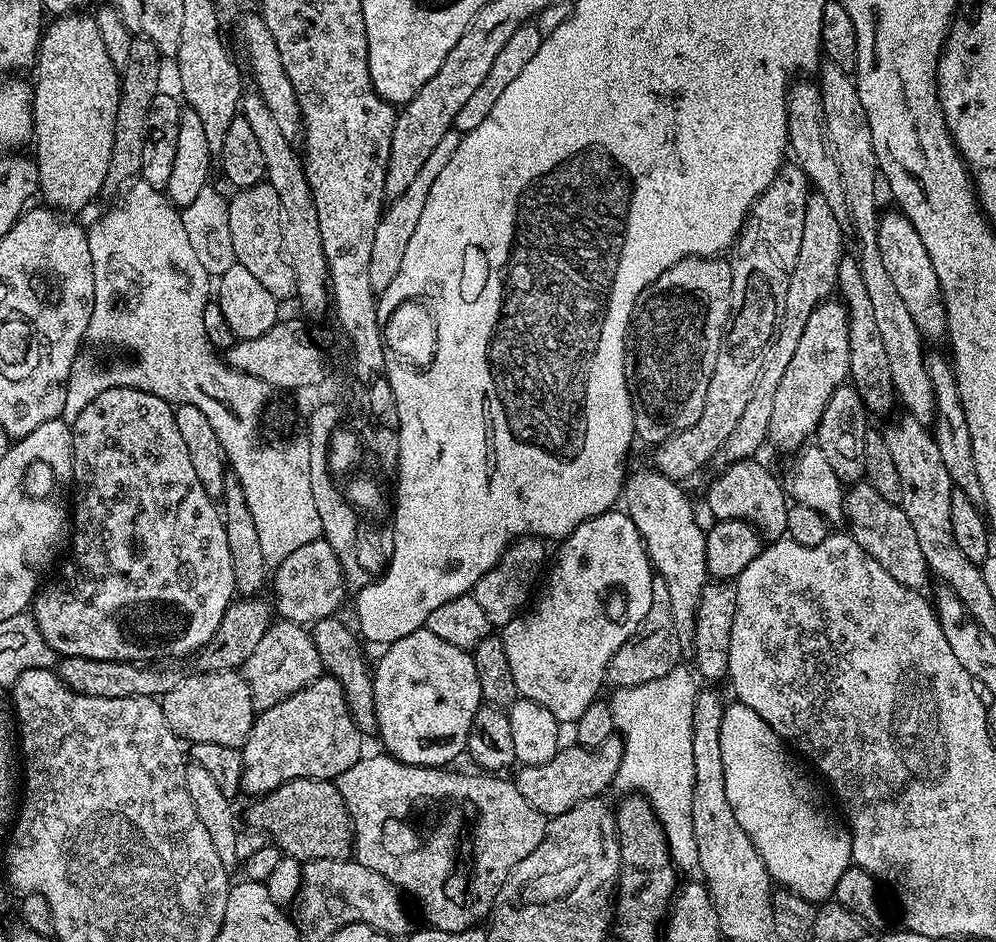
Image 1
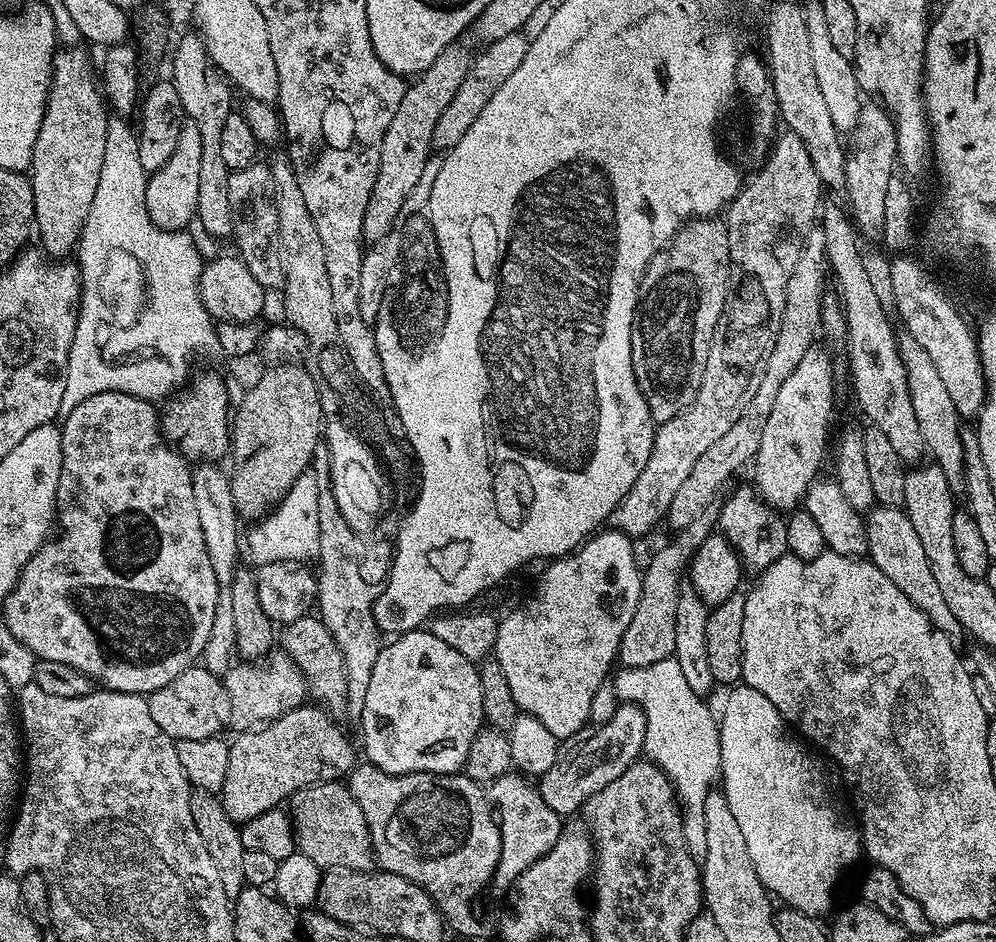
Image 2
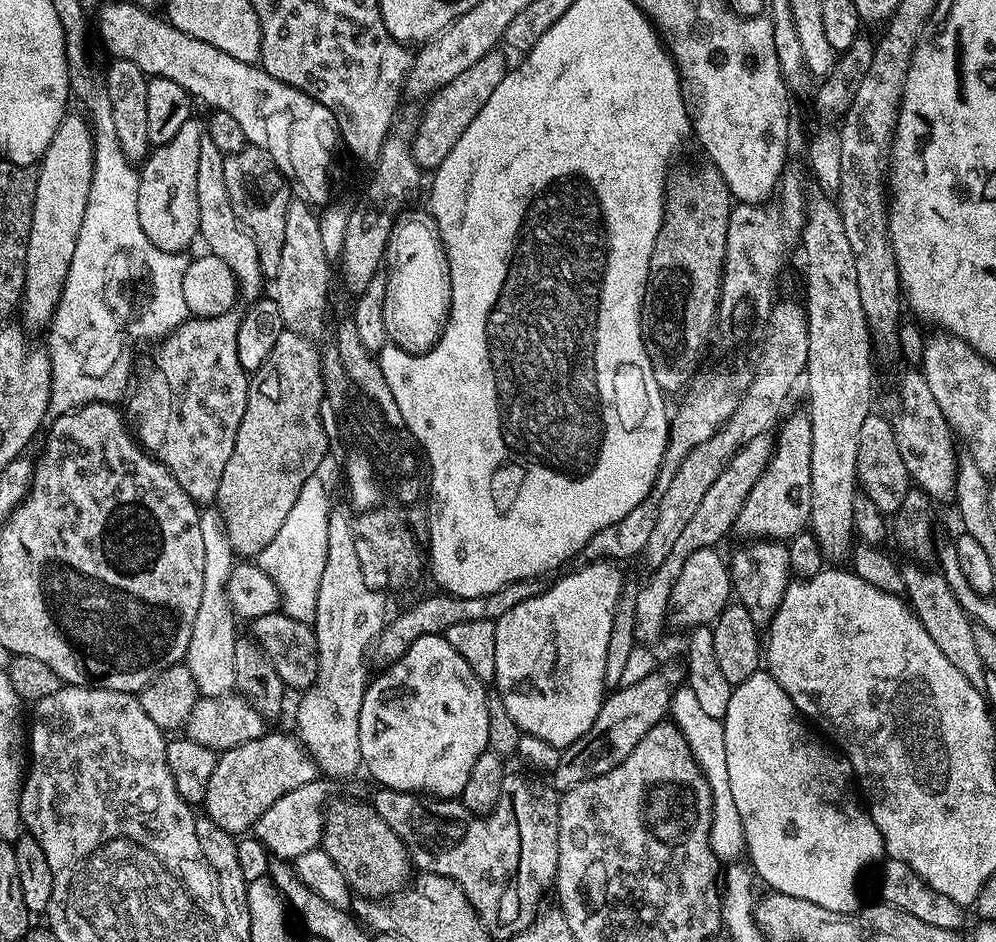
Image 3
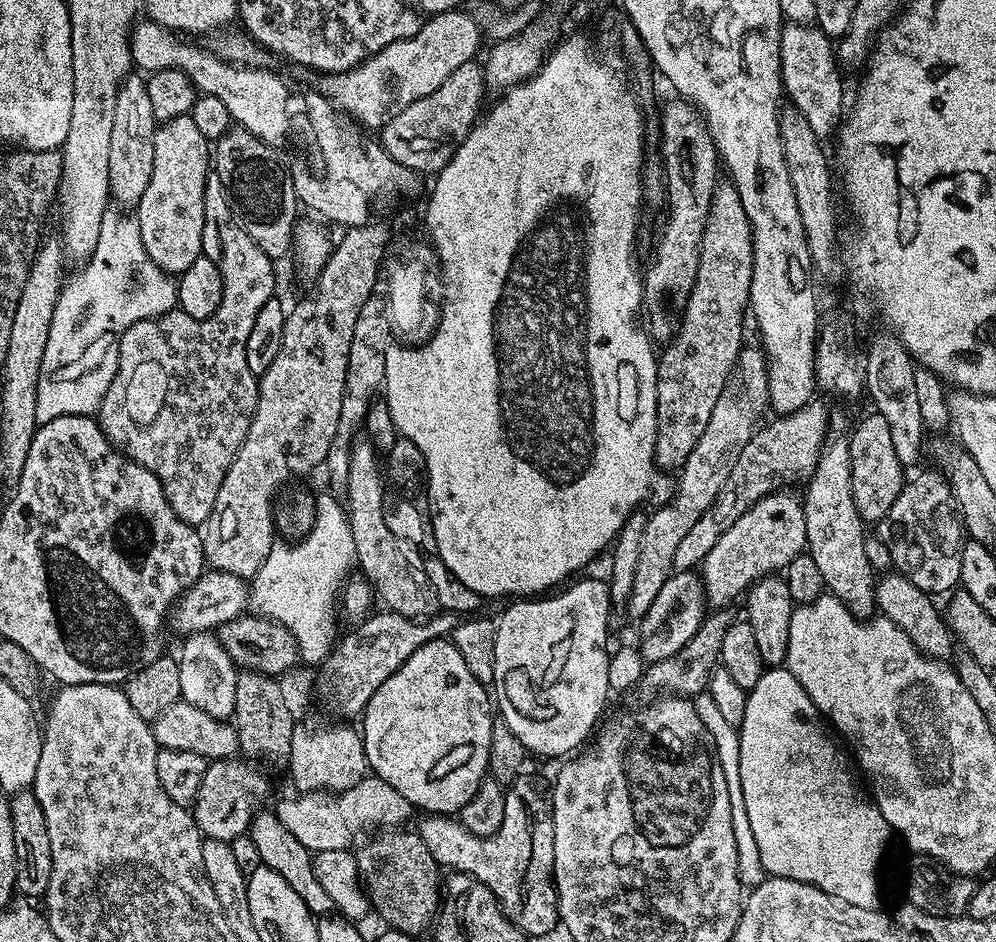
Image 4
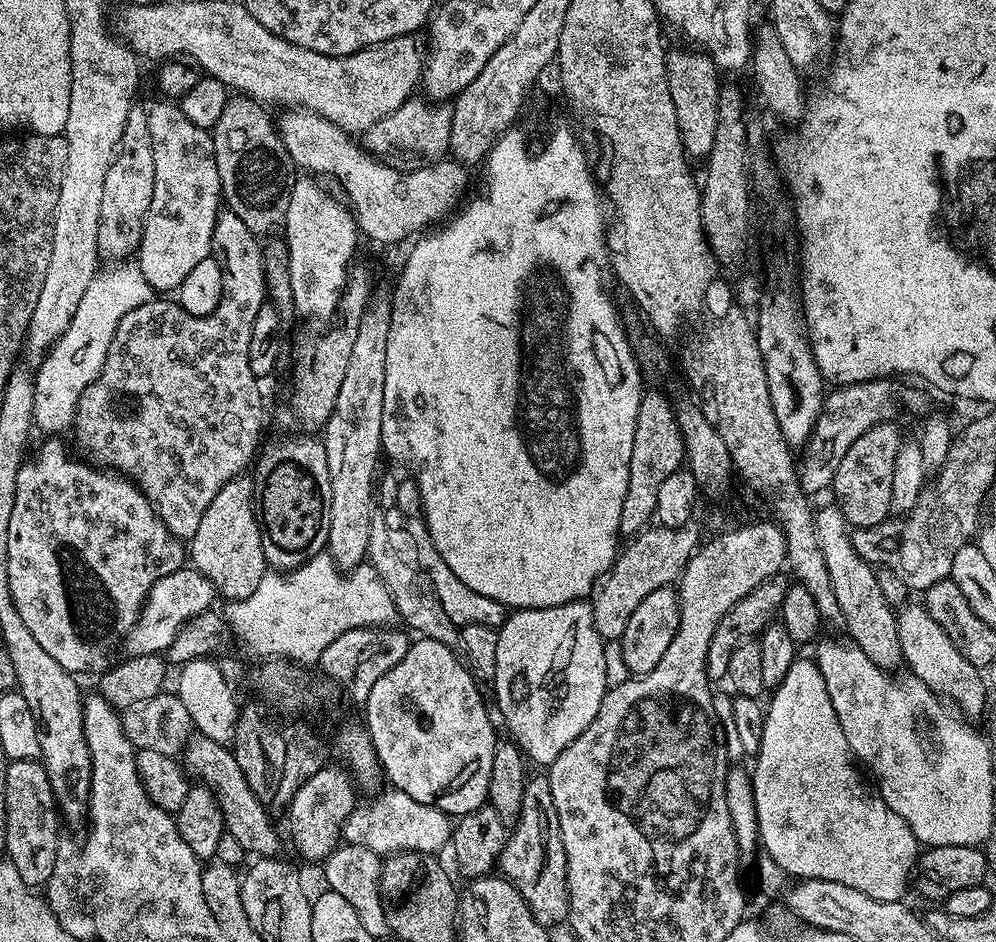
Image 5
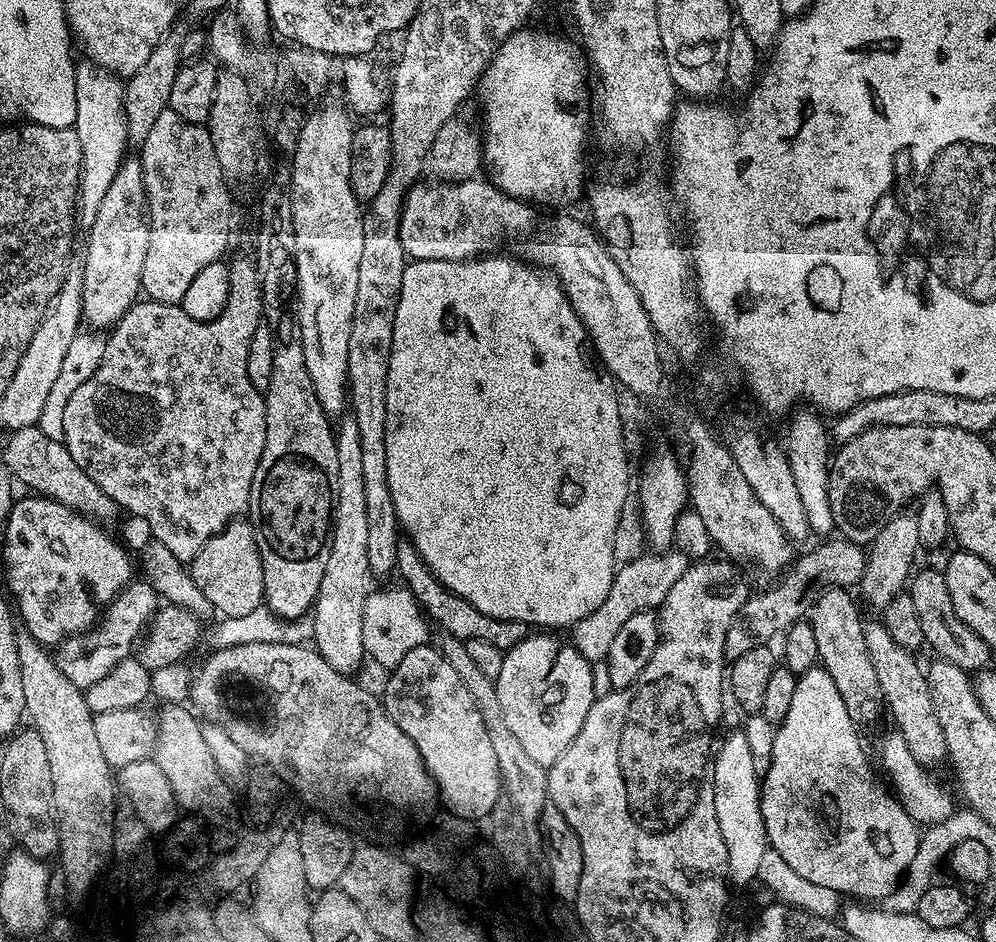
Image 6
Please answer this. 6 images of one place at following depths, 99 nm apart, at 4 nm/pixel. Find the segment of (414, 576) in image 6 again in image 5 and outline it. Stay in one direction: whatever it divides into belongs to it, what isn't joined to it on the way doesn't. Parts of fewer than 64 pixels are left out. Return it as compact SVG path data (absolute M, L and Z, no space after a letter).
M407 479L400 480L393 486L392 508L404 519L402 529L406 535L412 537L415 553L418 554L417 565L430 578L434 593L438 596L438 602L442 602L450 622L454 622L459 629L466 626L486 626L499 630L510 615L509 609L494 598L486 598L486 594L478 594L478 590L470 590L470 586L466 586L466 582L462 582L462 578L458 578L458 574L454 574L450 566L446 566L442 554L438 554L438 546L434 546L430 538L430 530L428 523L424 521L424 510L420 506L420 491L416 489L415 479Z

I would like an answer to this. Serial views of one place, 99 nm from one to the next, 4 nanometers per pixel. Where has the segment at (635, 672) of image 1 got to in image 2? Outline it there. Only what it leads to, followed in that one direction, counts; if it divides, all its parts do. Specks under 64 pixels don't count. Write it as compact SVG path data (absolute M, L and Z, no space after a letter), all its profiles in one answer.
M711 515L699 516L695 522L679 529L669 544L664 544L642 568L640 581L642 594L638 598L638 610L634 610L634 618L630 618L630 626L626 626L626 634L622 634L619 663L625 668L638 666L654 666L654 662L673 657L675 650L674 628L678 609L678 594L682 577L692 563L692 556L702 546L706 537L713 535L714 520Z

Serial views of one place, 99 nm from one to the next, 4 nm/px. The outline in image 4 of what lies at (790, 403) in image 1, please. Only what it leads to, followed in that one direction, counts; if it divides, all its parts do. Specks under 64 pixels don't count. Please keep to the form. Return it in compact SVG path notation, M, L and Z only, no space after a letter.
M792 490L771 492L769 496L763 496L761 500L751 504L746 514L742 514L742 518L738 518L738 522L734 522L734 526L730 526L730 530L726 530L726 534L722 534L718 542L714 542L710 554L706 554L702 565L704 598L713 609L723 609L732 604L731 600L739 601L756 581L784 570L793 558L807 549L804 505L799 495L795 496L788 491Z

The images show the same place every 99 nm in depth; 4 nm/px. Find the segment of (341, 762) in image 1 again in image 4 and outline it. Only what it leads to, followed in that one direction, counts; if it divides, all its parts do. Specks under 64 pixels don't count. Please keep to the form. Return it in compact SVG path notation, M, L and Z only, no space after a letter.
M244 758L213 760L209 763L202 786L198 786L198 798L190 809L201 837L230 842L251 829L252 817L263 805L260 803L268 792L268 780L259 770L255 763Z

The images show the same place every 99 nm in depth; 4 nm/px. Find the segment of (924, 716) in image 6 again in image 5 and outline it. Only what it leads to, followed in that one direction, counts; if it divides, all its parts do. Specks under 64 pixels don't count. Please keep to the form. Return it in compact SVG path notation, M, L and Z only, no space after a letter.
M839 506L815 509L818 546L822 546L822 558L826 558L826 570L830 574L830 584L834 586L835 597L842 617L842 624L848 627L847 635L851 643L857 644L872 662L885 670L901 667L904 654L898 640L897 609L886 602L881 587L878 586L876 568L859 556L852 545L852 533L848 520Z

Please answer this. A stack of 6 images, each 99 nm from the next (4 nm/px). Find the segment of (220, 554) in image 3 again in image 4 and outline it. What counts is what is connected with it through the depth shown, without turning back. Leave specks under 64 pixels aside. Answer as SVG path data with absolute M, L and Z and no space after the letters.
M211 631L196 632L187 637L178 651L178 686L180 699L198 710L206 710L215 720L228 720L234 710L234 690L238 669L236 663L226 654Z

